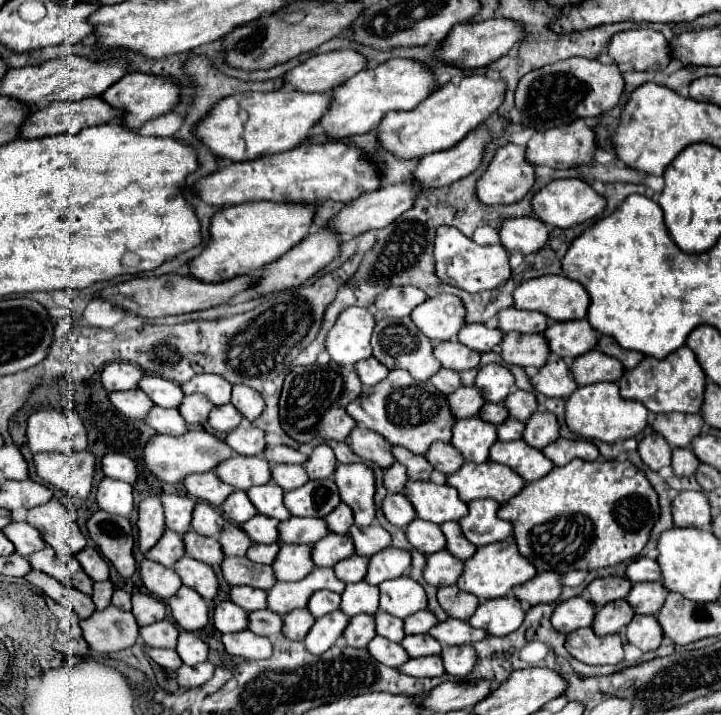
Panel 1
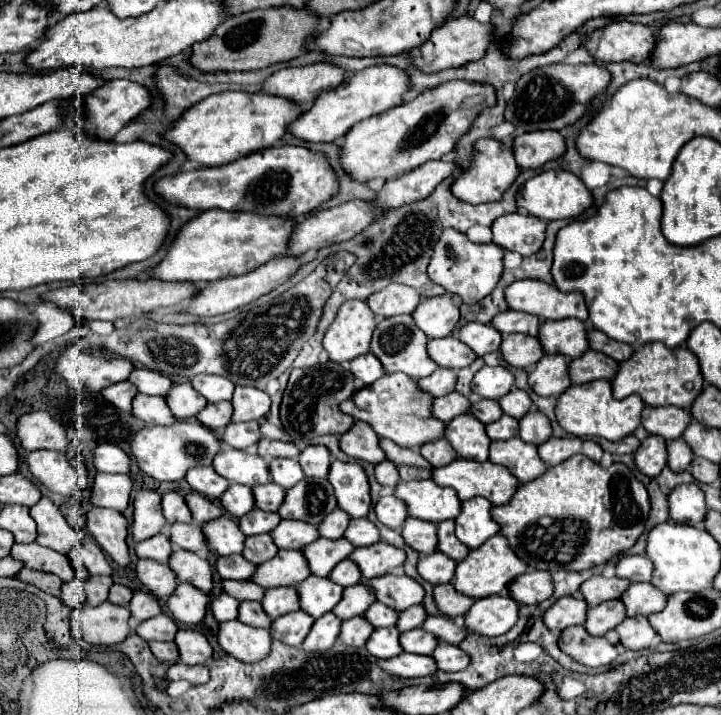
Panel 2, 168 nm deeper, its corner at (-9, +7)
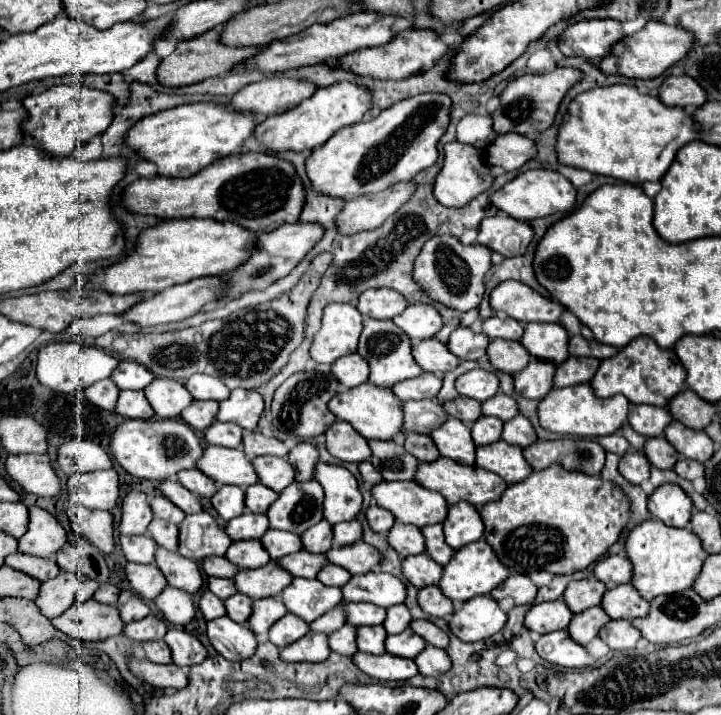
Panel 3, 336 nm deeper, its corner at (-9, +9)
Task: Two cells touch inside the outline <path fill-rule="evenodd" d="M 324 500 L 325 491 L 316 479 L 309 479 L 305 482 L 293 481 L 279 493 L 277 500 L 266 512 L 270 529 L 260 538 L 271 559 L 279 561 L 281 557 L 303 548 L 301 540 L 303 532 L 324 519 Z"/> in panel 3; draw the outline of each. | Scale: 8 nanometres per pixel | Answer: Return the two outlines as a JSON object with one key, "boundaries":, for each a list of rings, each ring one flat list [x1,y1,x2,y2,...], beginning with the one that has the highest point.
{"boundaries":[[[293,481,279,493,266,515,270,529,302,535,324,519,325,491,319,481]],[[269,529,260,539,263,546,265,546,265,550,269,552,271,559,277,561,281,557,293,554,293,552,303,548,301,535,294,532]]]}

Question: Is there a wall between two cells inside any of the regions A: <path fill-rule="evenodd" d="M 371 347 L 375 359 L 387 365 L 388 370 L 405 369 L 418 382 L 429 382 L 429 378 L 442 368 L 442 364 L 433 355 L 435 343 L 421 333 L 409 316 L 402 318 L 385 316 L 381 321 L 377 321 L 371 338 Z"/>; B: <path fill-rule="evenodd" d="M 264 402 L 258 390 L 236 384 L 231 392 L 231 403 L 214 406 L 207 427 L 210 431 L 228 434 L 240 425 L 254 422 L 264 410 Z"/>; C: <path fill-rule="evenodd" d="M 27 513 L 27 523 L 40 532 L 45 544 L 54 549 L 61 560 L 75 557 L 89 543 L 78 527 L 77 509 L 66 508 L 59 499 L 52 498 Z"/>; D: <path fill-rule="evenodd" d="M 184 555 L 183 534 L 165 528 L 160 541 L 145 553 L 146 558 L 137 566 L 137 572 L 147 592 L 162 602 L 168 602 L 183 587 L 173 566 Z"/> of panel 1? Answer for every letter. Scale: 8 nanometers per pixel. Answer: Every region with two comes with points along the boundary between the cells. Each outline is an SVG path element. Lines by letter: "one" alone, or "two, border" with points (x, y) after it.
A: one
B: two, border (231, 401), (231, 404), (244, 417), (246, 422)
C: one
D: two, border (145, 559), (155, 560), (172, 568)

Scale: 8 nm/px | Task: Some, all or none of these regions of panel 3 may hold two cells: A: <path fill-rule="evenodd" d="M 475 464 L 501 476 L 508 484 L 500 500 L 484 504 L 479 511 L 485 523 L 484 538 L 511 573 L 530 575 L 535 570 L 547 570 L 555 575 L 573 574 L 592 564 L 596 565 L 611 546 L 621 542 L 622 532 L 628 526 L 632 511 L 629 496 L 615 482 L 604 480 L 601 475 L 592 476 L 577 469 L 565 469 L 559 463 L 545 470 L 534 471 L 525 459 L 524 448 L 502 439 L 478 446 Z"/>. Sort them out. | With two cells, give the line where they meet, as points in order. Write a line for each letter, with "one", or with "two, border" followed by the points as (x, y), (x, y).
A: two, border (534, 471), (525, 479), (508, 485)

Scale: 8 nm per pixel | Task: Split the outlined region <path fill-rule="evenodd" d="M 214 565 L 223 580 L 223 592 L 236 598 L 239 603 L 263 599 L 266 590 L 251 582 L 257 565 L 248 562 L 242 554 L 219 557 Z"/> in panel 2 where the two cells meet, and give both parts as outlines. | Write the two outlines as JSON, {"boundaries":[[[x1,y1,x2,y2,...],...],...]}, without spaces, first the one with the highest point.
{"boundaries":[[[240,553,219,557,214,565,222,580,248,580,257,569,257,565,248,562]],[[223,580,223,592,230,594,231,597,236,598,240,602,247,600,260,601,266,592,258,584,248,580]]]}

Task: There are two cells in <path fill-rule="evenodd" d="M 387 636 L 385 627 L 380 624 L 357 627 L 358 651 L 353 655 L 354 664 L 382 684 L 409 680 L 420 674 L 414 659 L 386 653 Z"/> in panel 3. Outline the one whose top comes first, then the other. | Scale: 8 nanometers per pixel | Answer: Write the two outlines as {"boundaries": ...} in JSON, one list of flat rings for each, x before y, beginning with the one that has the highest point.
{"boundaries":[[[368,624,357,627,357,649,366,654,381,655,386,653,387,631,380,624]],[[357,651,353,655,353,660,361,671,382,684,388,684,393,680,409,680,420,674,414,659,401,658,401,656,393,656,389,653,373,655]]]}

